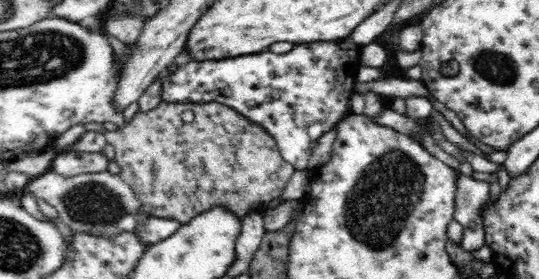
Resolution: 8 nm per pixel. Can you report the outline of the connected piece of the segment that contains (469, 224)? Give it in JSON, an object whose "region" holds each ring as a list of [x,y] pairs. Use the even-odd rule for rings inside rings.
{"region":[[[462,175],[457,184],[454,220],[463,226],[460,246],[475,253],[486,244],[482,214],[491,199],[490,184]]]}

